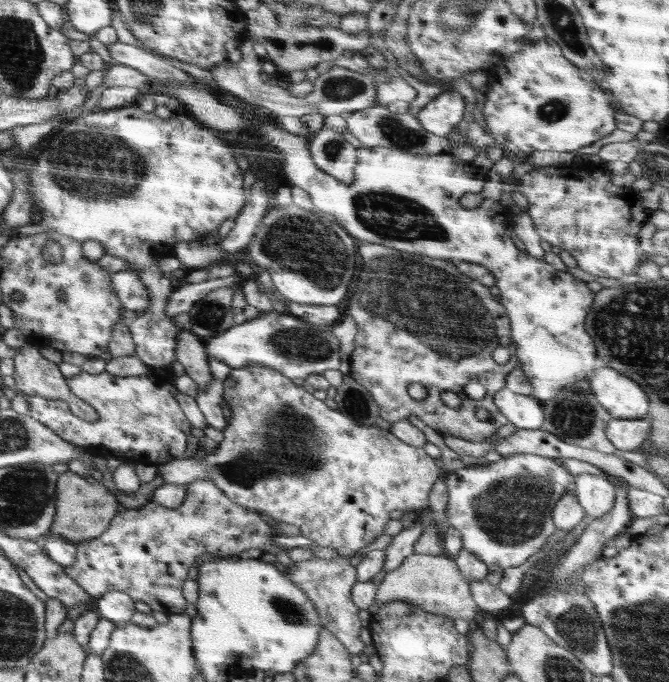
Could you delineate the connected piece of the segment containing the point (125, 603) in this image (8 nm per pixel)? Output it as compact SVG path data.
M110 591L98 597L97 608L99 616L118 625L131 622L132 615L137 611L135 600L125 592Z

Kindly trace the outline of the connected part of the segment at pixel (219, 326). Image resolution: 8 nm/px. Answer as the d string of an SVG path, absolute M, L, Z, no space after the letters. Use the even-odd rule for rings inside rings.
M220 287L197 300L189 310L187 329L205 341L232 328L235 325L235 310L232 308L234 292L232 287Z

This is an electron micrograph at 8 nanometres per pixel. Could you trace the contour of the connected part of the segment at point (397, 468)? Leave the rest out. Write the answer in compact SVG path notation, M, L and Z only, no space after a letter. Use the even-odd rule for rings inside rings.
M235 368L222 384L223 398L232 411L228 426L222 430L224 440L216 451L204 452L204 457L195 454L158 466L157 475L164 479L164 485L188 486L198 479L210 479L234 504L292 524L318 545L351 554L384 534L392 511L427 507L433 484L443 477L442 469L422 447L405 444L376 425L358 426L273 368Z

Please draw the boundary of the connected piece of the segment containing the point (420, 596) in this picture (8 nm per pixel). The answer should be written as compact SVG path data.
M416 554L407 556L398 568L387 572L382 583L377 586L375 603L370 605L367 610L374 614L381 604L403 600L410 604L415 604L418 608L425 610L433 615L444 615L455 620L463 618L473 623L474 616L479 611L479 606L473 599L469 582L462 576L458 565L452 558L445 555L432 556L428 554Z

